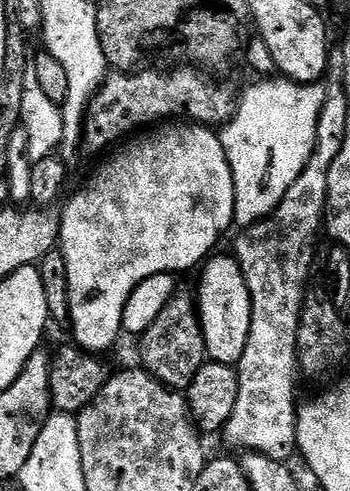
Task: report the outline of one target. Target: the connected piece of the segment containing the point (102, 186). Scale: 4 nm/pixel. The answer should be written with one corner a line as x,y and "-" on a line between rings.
171,123
144,132
139,139
139,145
120,148
115,161
105,162
95,178
61,212
61,252
69,271
69,326
75,336
74,344
96,355
113,348
115,340
121,337
125,303
142,281
153,275
178,275
194,265
202,266
212,252
210,249
235,220
233,170
214,128

